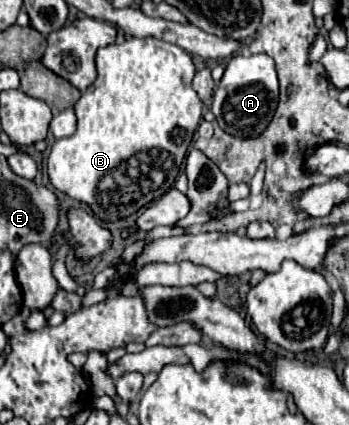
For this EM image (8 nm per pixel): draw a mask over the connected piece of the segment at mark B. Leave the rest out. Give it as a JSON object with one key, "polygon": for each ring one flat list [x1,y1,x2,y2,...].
{"polygon":[[129,37,123,43,111,43,99,49,95,63,99,75,75,105,77,131,71,137,55,141,47,169,55,189,87,203,99,219,117,221,153,203,161,193,167,193,173,187,193,133,201,121,203,103,191,87,195,75,191,55,173,43,153,37]]}

